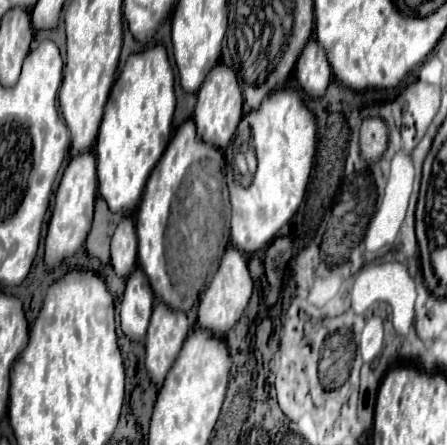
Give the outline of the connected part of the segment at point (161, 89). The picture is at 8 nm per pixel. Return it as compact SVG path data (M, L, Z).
M158 44L150 50L132 54L112 86L96 140L98 192L112 212L138 210L148 176L172 138L174 108L174 72L166 48Z

